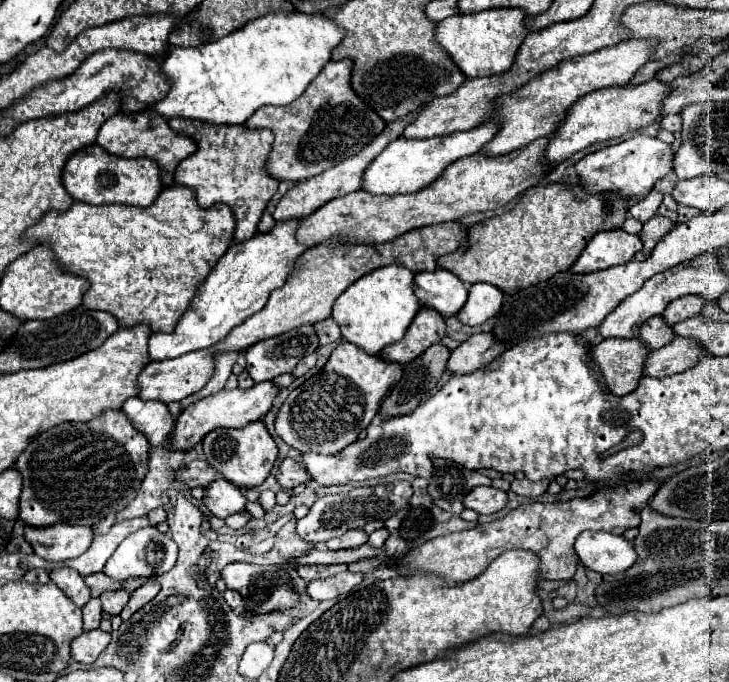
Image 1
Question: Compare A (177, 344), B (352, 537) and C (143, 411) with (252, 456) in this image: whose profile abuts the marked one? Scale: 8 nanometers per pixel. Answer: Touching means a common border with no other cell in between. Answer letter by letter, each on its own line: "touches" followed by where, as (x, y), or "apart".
A: apart
B: apart
C: apart

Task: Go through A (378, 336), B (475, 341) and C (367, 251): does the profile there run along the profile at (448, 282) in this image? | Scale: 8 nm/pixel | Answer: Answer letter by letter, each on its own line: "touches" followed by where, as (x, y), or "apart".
A: touches (415, 293)
B: apart
C: touches (426, 271)

